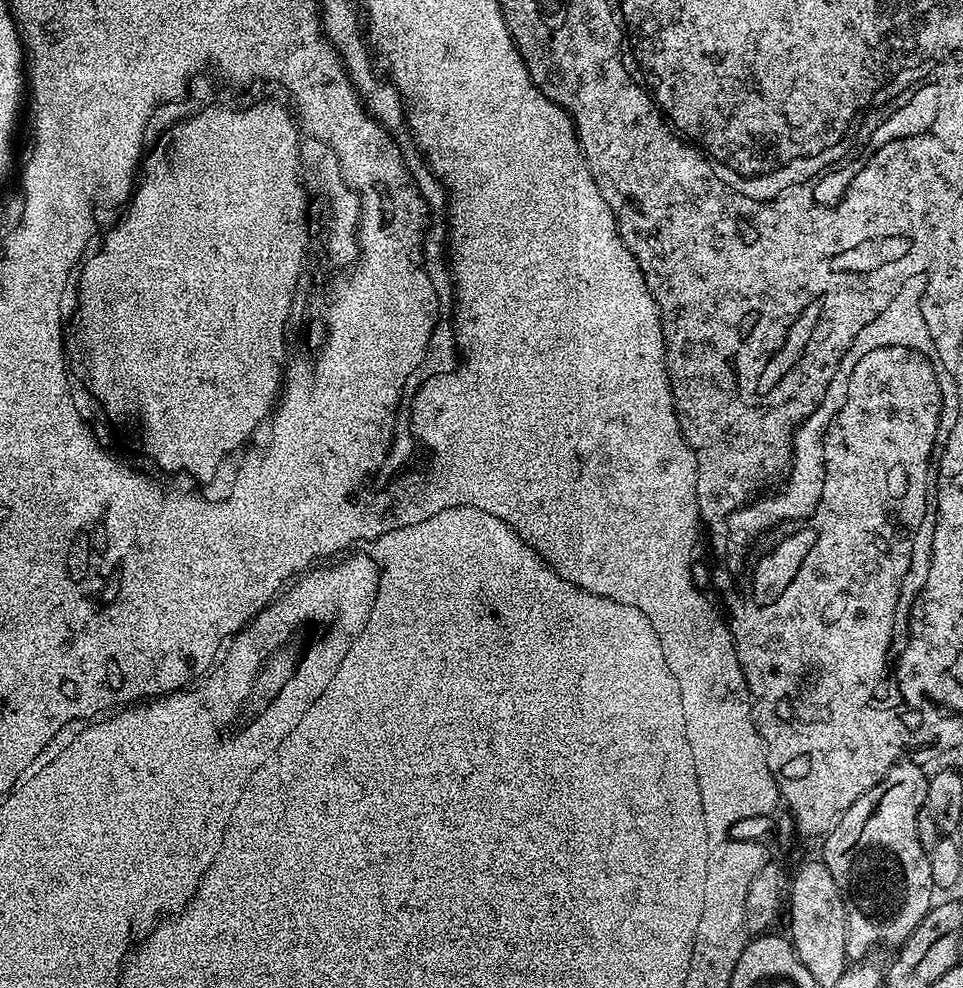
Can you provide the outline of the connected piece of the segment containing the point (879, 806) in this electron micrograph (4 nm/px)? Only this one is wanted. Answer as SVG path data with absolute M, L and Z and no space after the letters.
M905 758L900 763L894 765L891 770L886 773L878 782L878 786L874 786L870 790L866 790L866 794L862 794L862 798L858 798L858 802L854 802L854 806L850 806L850 810L846 810L842 814L842 818L834 825L831 832L823 837L824 853L822 859L825 866L830 870L830 874L834 874L834 882L838 882L838 890L842 894L842 902L846 906L846 942L848 943L848 959L852 962L860 962L871 954L875 948L880 948L885 944L886 947L895 949L910 938L910 934L914 934L914 930L918 926L918 922L922 922L922 918L926 918L926 914L932 909L934 897L932 897L932 864L929 853L924 851L922 842L918 842L918 830L916 829L916 819L918 814L924 808L924 799L926 798L926 790L928 789L928 776L918 765L912 764L911 759Z

